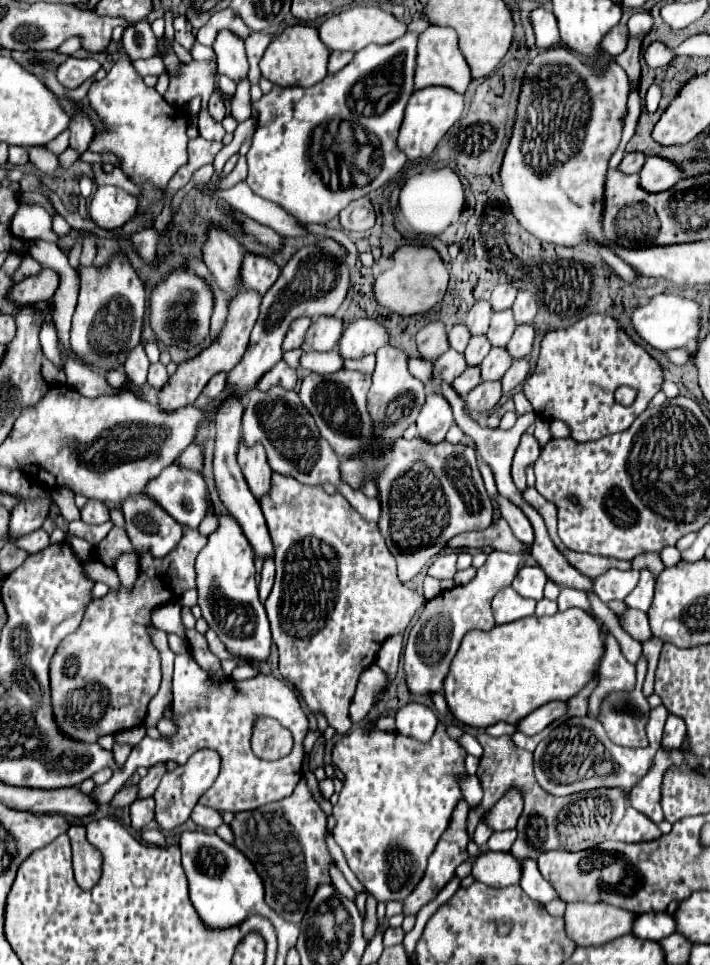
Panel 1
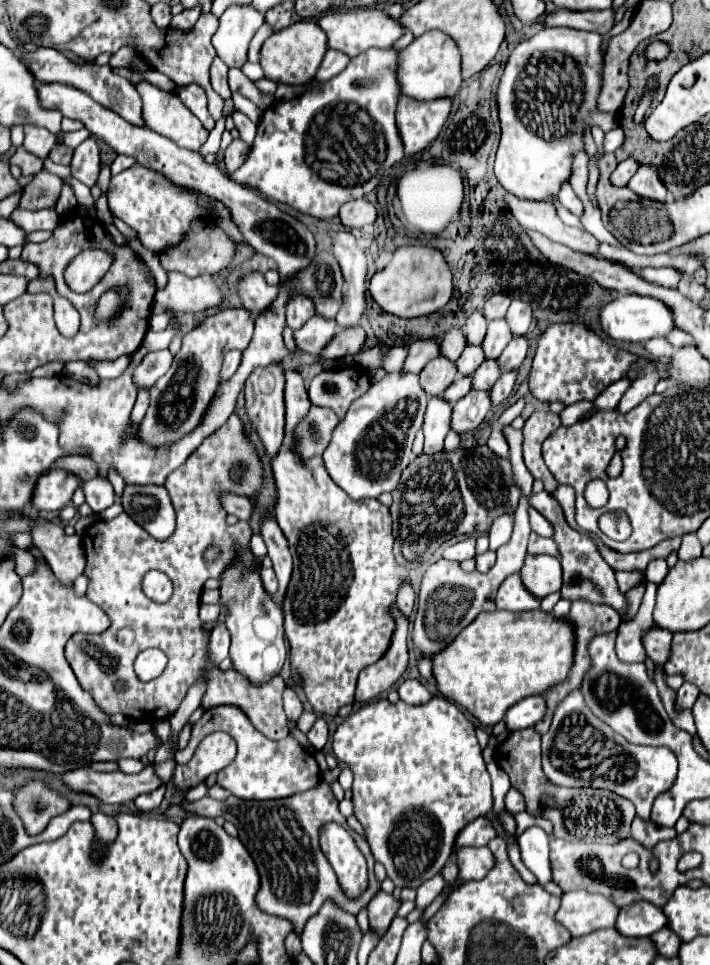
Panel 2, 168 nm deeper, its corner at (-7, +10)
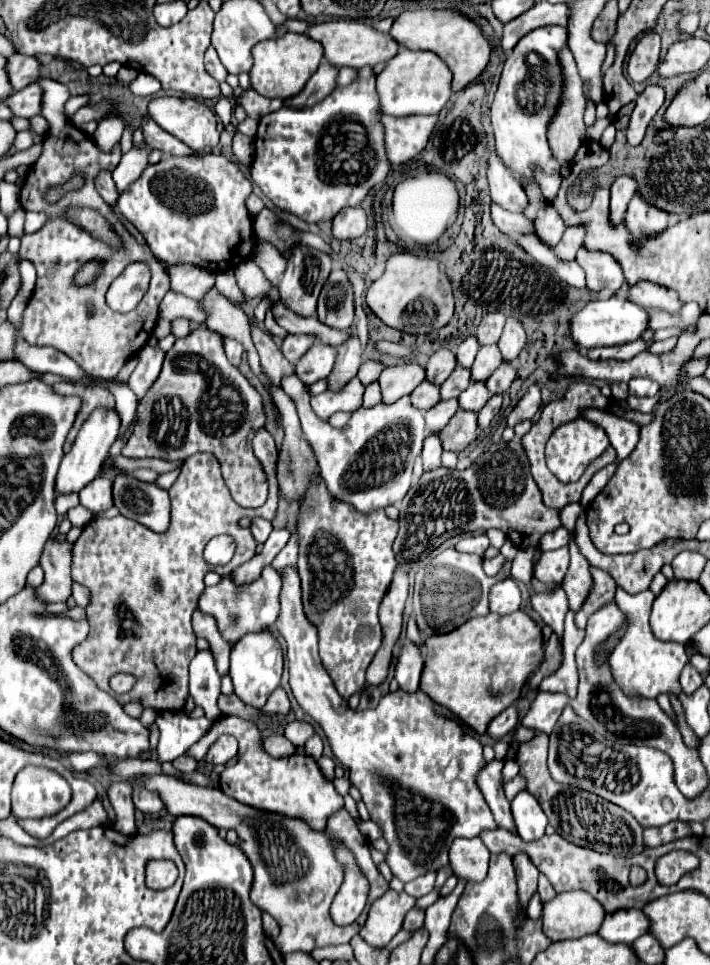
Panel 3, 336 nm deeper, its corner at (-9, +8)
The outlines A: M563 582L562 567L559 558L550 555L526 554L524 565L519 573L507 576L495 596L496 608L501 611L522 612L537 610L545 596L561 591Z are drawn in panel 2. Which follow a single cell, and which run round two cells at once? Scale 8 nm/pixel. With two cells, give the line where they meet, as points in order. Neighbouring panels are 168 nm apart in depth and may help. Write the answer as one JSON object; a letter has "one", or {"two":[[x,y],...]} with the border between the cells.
{"A":{"two":[[519,572],[523,584],[540,599]]}}

